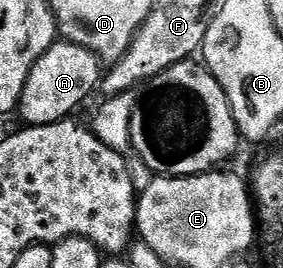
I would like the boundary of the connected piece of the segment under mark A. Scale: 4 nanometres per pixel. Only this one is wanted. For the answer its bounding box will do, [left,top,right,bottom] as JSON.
[20,42,100,125]

